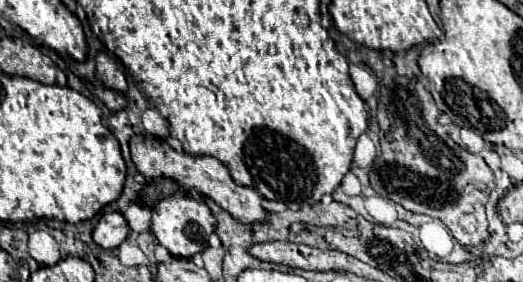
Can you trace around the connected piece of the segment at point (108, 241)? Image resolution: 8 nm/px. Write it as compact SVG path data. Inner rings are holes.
M110 212L110 214L104 214L100 218L100 222L96 224L96 228L92 232L92 240L98 246L102 246L104 250L114 250L126 240L128 232L130 232L130 228L128 228L128 222L124 220L124 216L120 212Z

